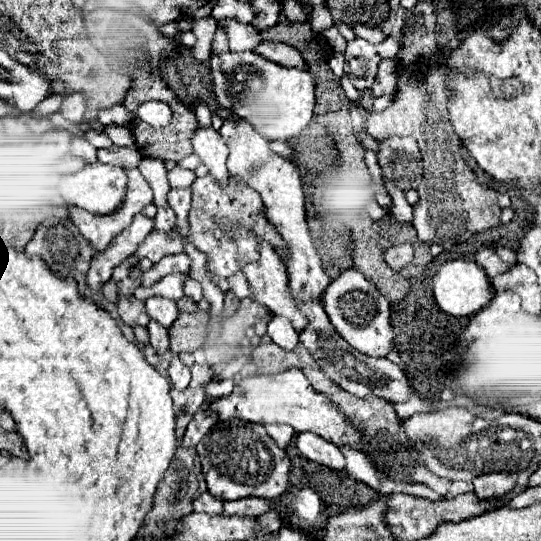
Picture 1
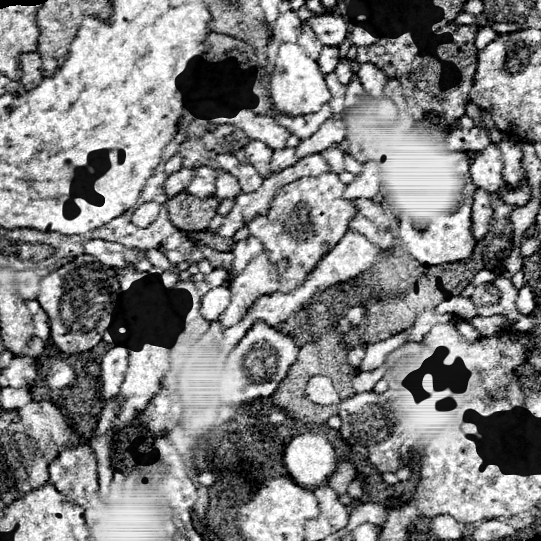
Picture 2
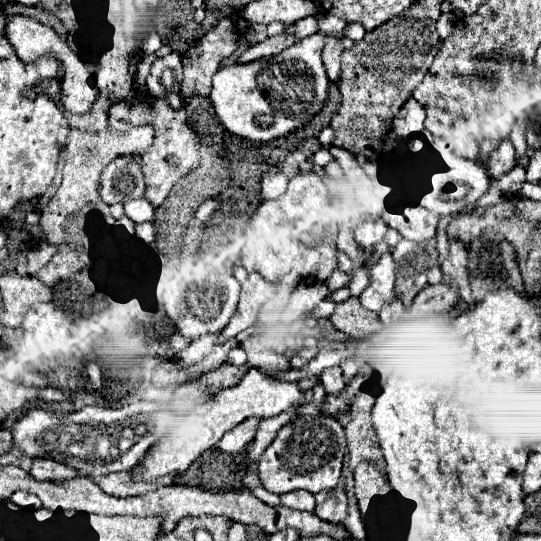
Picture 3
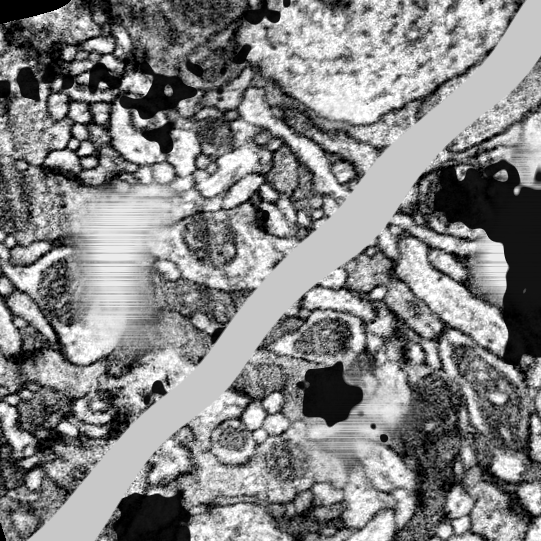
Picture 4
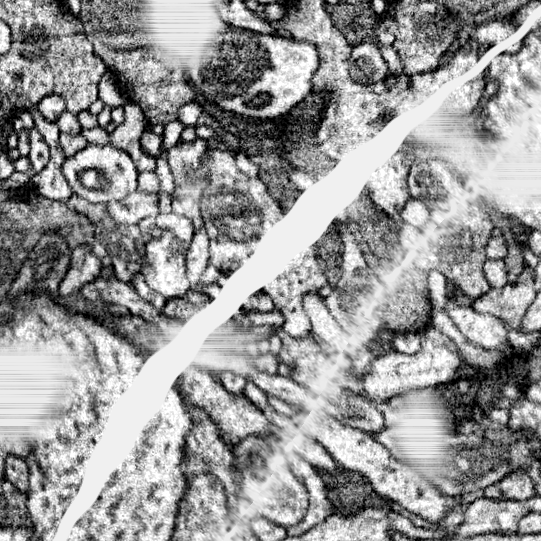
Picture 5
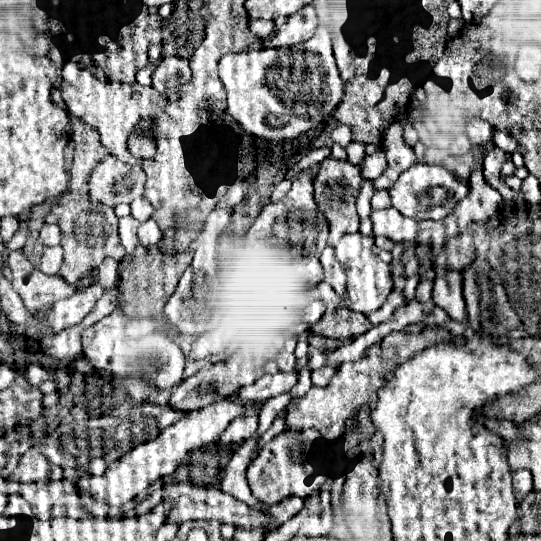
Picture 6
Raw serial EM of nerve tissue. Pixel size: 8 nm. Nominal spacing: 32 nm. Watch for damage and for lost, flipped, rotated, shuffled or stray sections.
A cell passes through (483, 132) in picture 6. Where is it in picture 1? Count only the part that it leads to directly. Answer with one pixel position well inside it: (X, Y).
(72, 109)

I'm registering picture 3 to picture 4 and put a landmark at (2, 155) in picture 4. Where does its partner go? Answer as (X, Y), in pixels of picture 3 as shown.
(432, 62)

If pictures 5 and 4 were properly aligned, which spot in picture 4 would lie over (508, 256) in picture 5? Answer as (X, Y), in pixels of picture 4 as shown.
(317, 509)

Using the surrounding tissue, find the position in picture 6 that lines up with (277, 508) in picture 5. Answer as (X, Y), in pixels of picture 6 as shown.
(278, 484)

